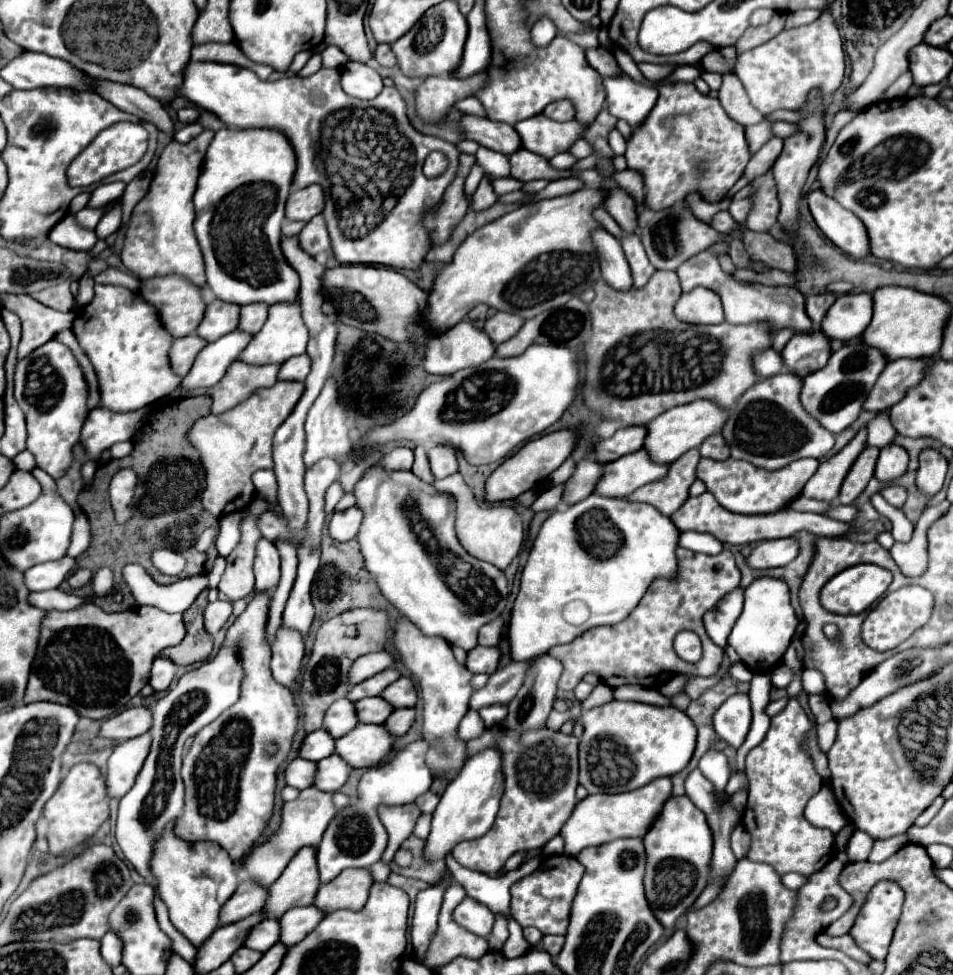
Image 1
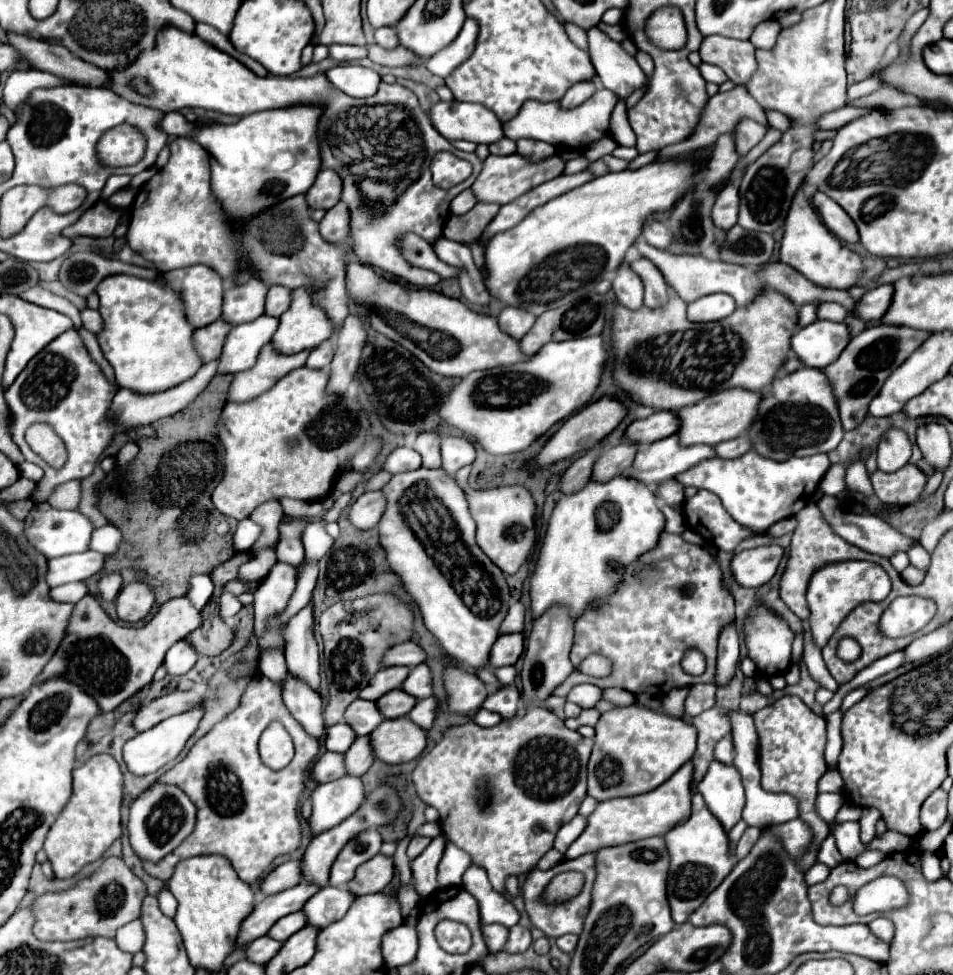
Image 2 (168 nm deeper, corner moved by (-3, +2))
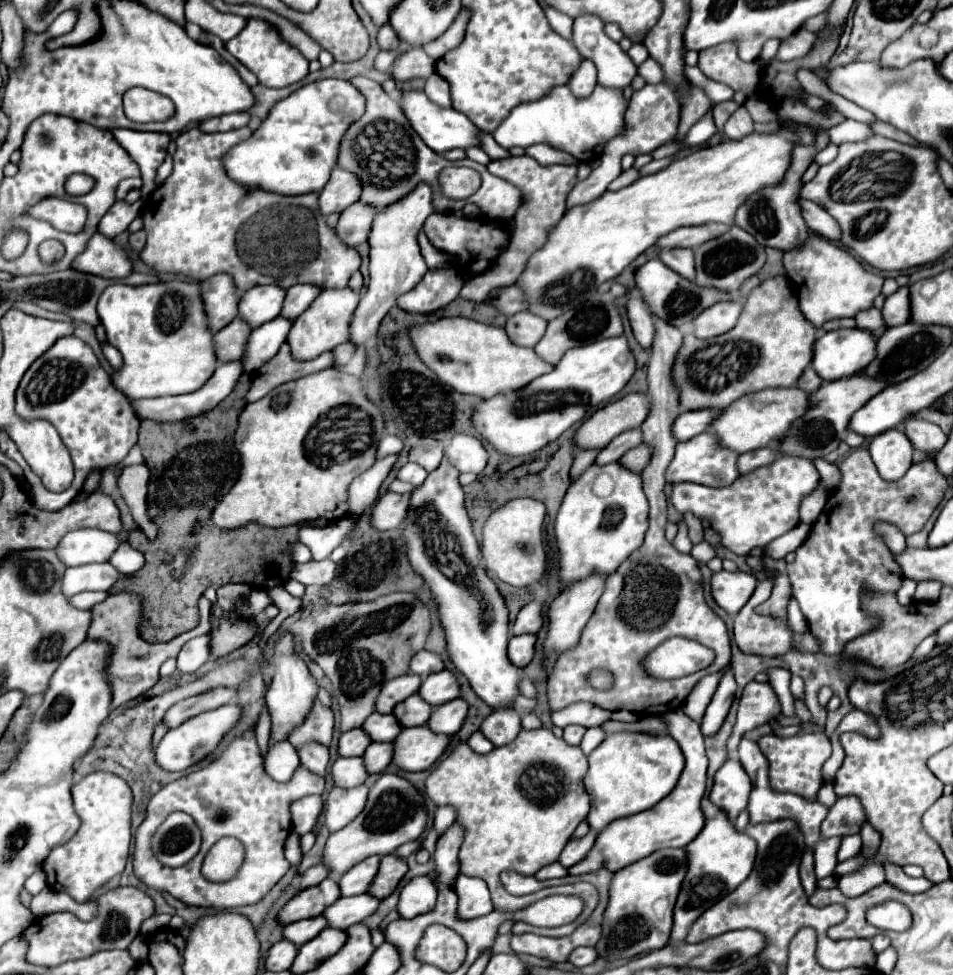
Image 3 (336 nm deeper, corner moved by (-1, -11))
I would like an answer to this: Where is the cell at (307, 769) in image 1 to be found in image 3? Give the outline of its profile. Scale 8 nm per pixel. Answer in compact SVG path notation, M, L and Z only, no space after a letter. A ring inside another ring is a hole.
M338 758L330 768L330 776L332 776L334 786L354 788L354 786L364 784L368 772L364 768L362 758Z

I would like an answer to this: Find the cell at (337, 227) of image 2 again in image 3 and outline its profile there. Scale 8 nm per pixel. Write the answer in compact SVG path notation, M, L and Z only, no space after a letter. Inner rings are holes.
M354 202L340 214L340 220L336 224L336 236L346 246L362 244L368 238L368 230L374 220L374 214L376 214L376 210L372 206Z

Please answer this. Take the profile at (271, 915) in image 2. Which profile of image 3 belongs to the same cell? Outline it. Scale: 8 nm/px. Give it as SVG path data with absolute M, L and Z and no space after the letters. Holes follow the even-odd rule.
M326 878L318 886L300 890L292 900L288 900L278 914L278 922L282 926L286 926L296 920L320 916L324 912L324 908L328 908L338 898L340 898L340 888L336 884L336 880Z

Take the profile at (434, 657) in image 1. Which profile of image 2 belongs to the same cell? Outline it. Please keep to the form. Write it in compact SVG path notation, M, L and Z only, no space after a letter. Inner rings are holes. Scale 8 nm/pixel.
M458 665L446 667L444 687L448 693L448 707L454 713L468 713L478 709L488 697L488 687L476 675L470 675Z

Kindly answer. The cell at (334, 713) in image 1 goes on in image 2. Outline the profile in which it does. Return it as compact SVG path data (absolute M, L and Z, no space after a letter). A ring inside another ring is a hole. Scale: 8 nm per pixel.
M356 699L346 709L344 721L354 727L356 735L370 735L384 721L384 715L380 713L380 709L378 709L378 705L374 701Z

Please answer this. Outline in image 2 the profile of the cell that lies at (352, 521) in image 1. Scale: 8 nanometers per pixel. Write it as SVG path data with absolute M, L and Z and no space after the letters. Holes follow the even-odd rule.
M382 491L362 493L350 509L350 521L358 529L372 529L378 525L386 511L386 497Z

